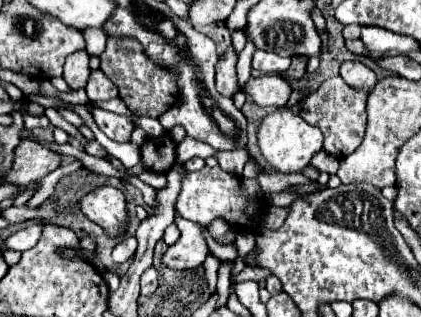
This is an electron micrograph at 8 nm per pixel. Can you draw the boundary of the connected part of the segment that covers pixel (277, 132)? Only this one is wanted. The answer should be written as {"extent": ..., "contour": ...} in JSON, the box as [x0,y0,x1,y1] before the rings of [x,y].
{"extent":[258,109,322,173],"contour":[[[288,109],[274,111],[264,117],[260,131],[258,131],[258,145],[270,167],[278,173],[302,173],[310,167],[312,157],[322,151],[322,131],[318,127],[306,123],[300,115],[294,115]]]}

